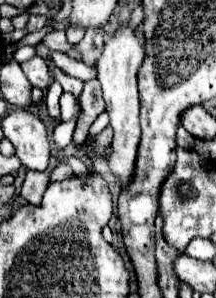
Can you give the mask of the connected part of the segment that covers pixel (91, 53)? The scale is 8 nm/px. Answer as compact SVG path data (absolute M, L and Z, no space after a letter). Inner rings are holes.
M87 29L83 41L77 43L73 49L81 53L83 63L95 65L95 61L99 59L99 55L103 51L103 31L101 29Z

